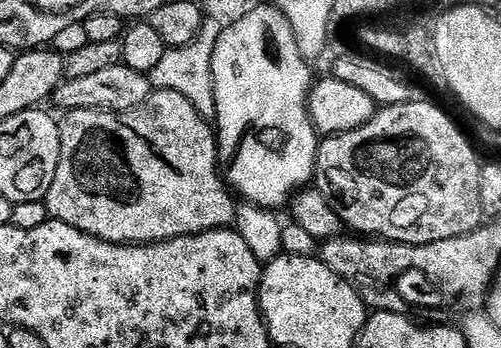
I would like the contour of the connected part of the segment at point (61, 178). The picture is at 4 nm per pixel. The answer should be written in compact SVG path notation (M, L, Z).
M158 89L150 92L143 104L122 113L110 113L103 109L71 109L60 118L59 124L61 127L59 167L55 171L55 179L44 199L46 211L52 220L62 221L67 223L67 227L75 227L95 239L116 245L158 245L161 241L190 237L212 229L227 229L236 222L238 202L219 168L217 135L214 126L205 121L203 115L199 115L199 111L195 111L195 107L191 107L191 103L187 103L187 99L183 99L183 95L179 95L179 91Z

